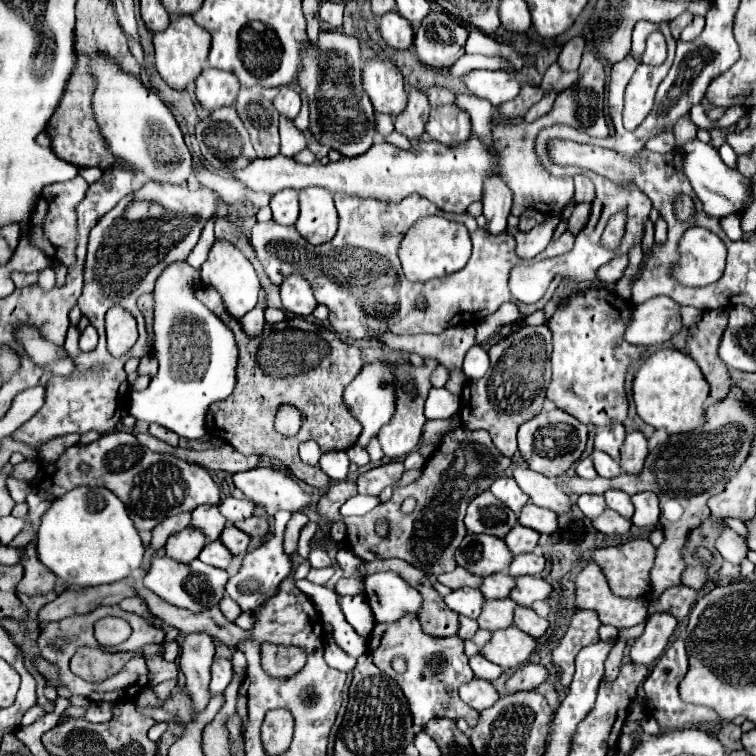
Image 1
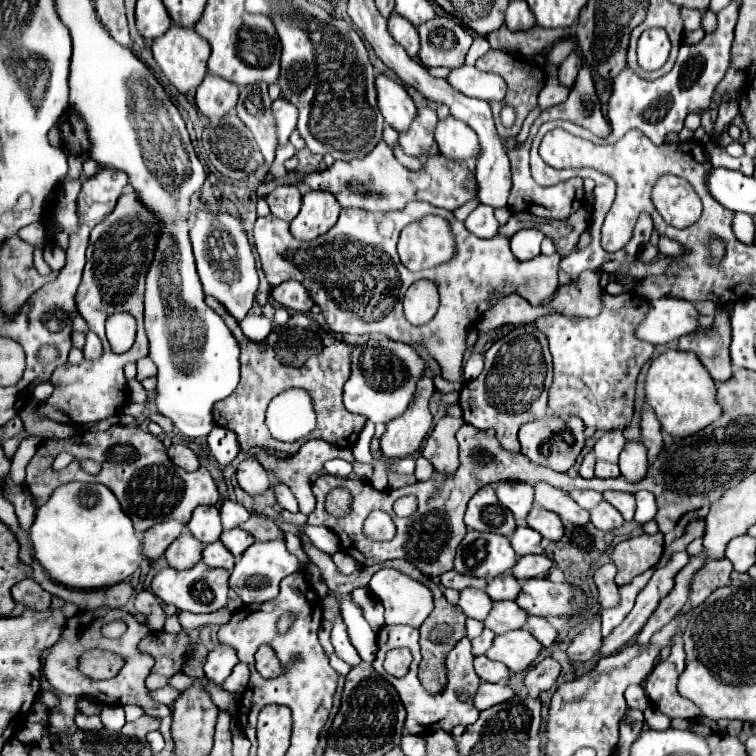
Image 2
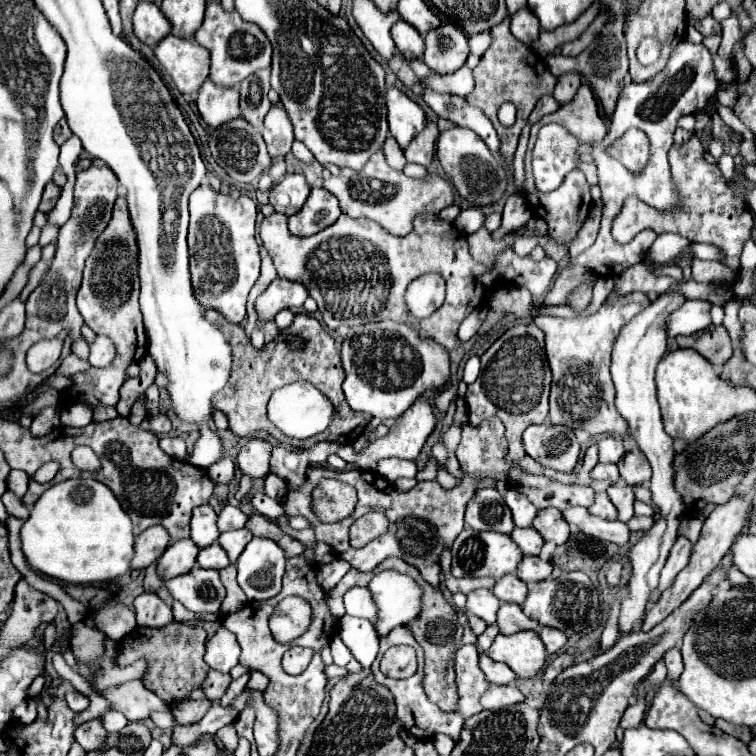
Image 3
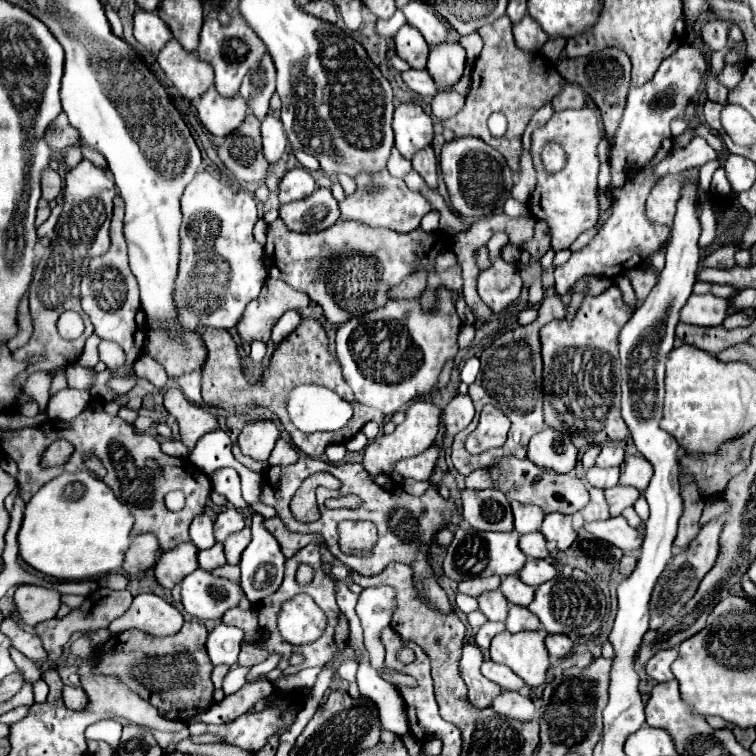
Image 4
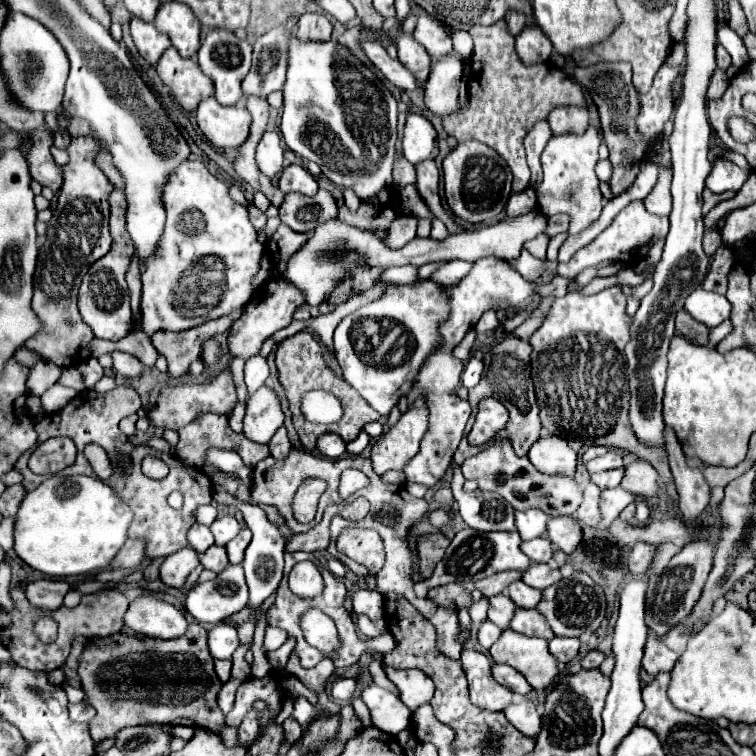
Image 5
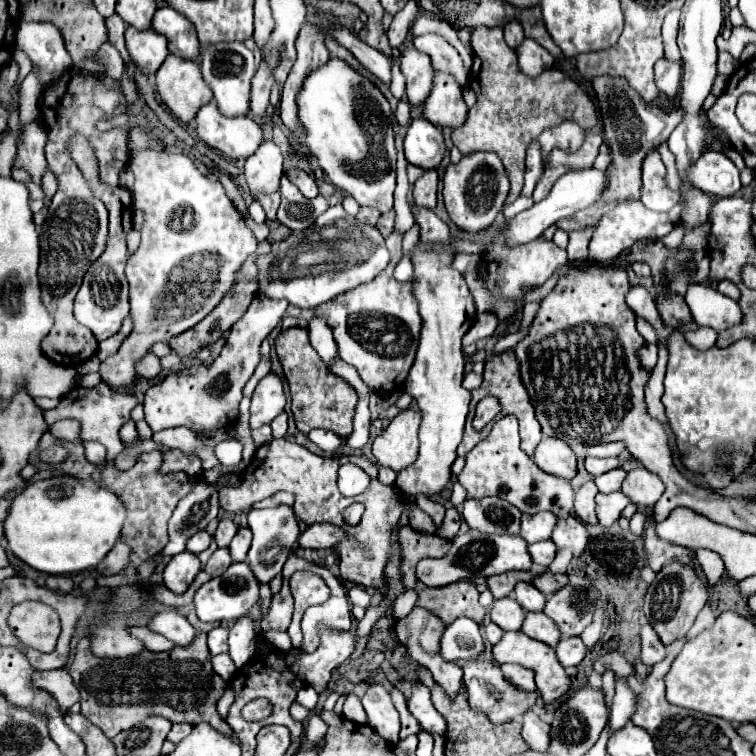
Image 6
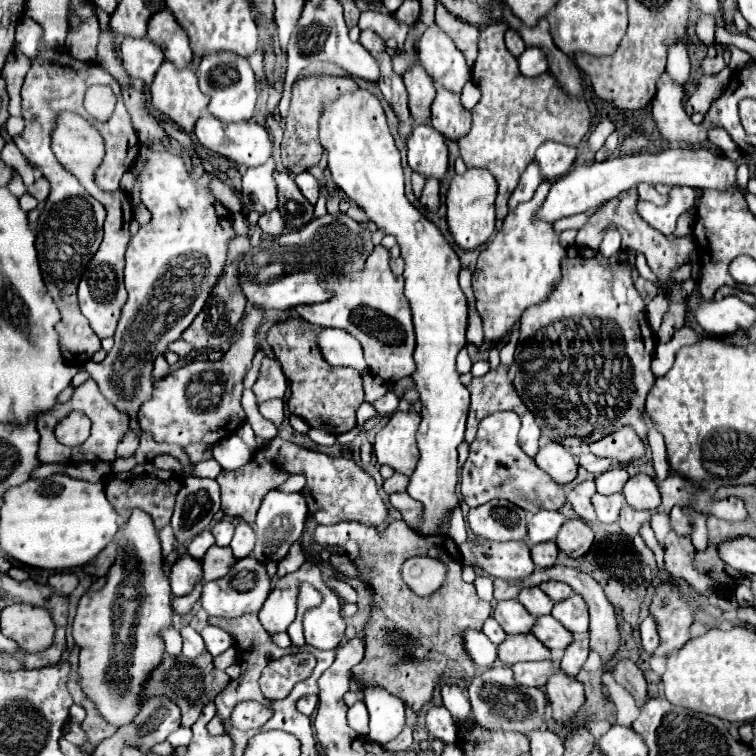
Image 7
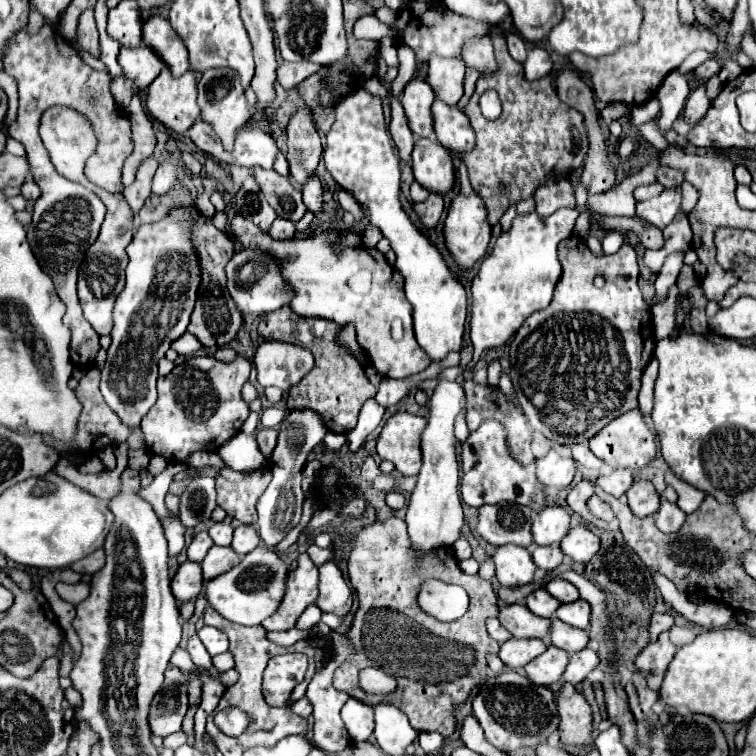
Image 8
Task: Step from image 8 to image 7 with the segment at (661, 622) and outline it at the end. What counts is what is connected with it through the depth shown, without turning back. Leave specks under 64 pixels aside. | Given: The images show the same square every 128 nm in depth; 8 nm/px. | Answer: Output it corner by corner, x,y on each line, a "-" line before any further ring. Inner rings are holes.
644,618
642,624
640,624
640,638
642,638
642,648
648,652
648,654
654,654
660,640
658,640
658,630
656,630
656,622
654,618

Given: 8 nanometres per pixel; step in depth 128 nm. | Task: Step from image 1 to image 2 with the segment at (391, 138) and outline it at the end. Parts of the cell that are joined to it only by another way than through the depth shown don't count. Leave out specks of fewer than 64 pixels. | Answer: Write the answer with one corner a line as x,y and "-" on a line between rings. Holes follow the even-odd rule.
397,143
393,149
394,155
406,168
412,168
412,170
418,170
422,166
422,160
416,158
416,156
408,156
406,152
401,148
399,143

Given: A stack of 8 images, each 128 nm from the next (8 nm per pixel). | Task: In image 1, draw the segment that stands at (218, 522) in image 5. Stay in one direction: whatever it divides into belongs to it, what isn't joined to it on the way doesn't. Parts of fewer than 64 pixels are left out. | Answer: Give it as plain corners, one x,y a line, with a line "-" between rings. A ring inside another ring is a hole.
228,496
220,504
220,512
226,516
228,524
234,524
238,520
246,520
246,518
254,516
254,504
250,500
246,500
246,498

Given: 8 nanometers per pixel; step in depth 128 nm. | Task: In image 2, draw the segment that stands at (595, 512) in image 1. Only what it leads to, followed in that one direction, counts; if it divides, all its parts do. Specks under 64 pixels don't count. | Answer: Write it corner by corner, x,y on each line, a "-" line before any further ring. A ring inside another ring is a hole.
574,490
570,492
572,500
576,500
584,510
592,510
596,508
596,504
600,504
602,494
600,492
592,492
592,490

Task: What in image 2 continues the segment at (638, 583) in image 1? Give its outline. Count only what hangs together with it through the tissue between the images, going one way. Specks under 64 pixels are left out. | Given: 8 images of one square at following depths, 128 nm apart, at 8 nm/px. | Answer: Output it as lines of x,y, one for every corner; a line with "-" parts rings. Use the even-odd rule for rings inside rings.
662,532
656,534
642,534
636,538
628,538
624,542
618,542
612,548
610,560
616,564
618,574
616,574
616,584
626,586
630,584
636,576
652,568
664,550
662,542

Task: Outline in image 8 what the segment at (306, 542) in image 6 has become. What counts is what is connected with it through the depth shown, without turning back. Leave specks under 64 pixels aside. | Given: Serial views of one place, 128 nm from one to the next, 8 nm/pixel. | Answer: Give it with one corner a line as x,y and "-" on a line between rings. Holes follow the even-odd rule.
396,516
360,528
352,536
350,546
348,578
358,592
360,608
346,636
356,646
356,654
334,672
334,686
364,704
392,702
400,706
416,732
440,732
442,736
450,736
456,730
452,706
462,704
470,690
486,678
486,658
500,648
484,626
488,616
498,616
496,594
490,582
464,574
454,558
452,546
440,546
422,554
418,570
412,572
418,556
414,554
412,542
408,542
406,522
-
426,578
438,578
464,588
470,596
468,612
454,622
438,622
426,616
416,604
416,594
-
368,666
376,666
394,676
398,688
388,696
364,692
358,686
358,674

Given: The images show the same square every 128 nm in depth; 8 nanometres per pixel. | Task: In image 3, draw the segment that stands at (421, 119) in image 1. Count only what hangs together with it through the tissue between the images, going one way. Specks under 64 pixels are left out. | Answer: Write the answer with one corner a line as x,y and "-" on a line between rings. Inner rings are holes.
428,120
424,130
420,134
414,136
412,144
404,150
404,156
408,162
414,164
422,164
422,166
430,166
432,158
434,158
434,146
436,146
436,138
438,138
438,126
436,122

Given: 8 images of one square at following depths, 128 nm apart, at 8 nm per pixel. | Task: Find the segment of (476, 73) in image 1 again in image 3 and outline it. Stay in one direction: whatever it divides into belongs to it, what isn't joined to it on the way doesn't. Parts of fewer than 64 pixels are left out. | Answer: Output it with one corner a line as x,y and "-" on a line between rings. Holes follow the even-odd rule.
462,66
450,76
432,74
426,78
426,84
436,92
446,92
446,94
456,94
456,96
468,96
476,86
472,70
468,66

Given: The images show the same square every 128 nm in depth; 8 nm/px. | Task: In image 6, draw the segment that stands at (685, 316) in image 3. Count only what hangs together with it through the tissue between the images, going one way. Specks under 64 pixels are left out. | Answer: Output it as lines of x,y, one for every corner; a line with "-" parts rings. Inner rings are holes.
692,284
686,294
686,304
698,326
708,326
716,332
722,332
742,320
736,300
720,294
708,284

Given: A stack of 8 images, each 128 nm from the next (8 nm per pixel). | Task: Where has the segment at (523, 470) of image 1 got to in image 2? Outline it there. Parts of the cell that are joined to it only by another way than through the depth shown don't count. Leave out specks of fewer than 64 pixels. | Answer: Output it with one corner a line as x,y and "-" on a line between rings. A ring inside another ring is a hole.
534,484
534,502
550,512
556,512
564,522
572,522
576,526
588,524
588,512
582,510
568,492
552,488
550,484

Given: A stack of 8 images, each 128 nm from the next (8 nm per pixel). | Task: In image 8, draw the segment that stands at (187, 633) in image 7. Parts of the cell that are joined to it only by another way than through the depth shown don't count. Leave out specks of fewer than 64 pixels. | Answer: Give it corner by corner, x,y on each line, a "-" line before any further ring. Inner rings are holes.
192,636
192,638
188,640
188,648
186,648
186,650
190,652
192,662
194,662
198,668
208,668
208,666
212,666
212,658
210,658
210,654
206,652
206,648
204,648
204,644
200,642
198,636

